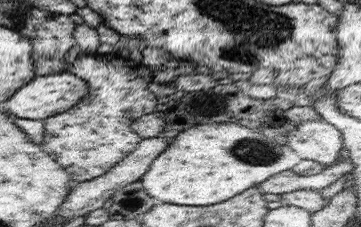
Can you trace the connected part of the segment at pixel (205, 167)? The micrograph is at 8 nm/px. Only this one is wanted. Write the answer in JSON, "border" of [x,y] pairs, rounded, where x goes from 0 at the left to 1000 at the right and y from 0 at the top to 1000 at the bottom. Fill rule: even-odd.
{"border":[[[618,542],[618,551],[540,551],[512,568],[485,604],[468,648],[418,718],[388,797],[418,868],[435,868],[457,894],[485,903],[590,903],[623,877],[662,859],[690,824],[717,819],[767,762],[789,758],[823,727],[837,692],[795,634],[776,639],[745,586],[712,586],[712,568],[690,568],[662,542]]]}

